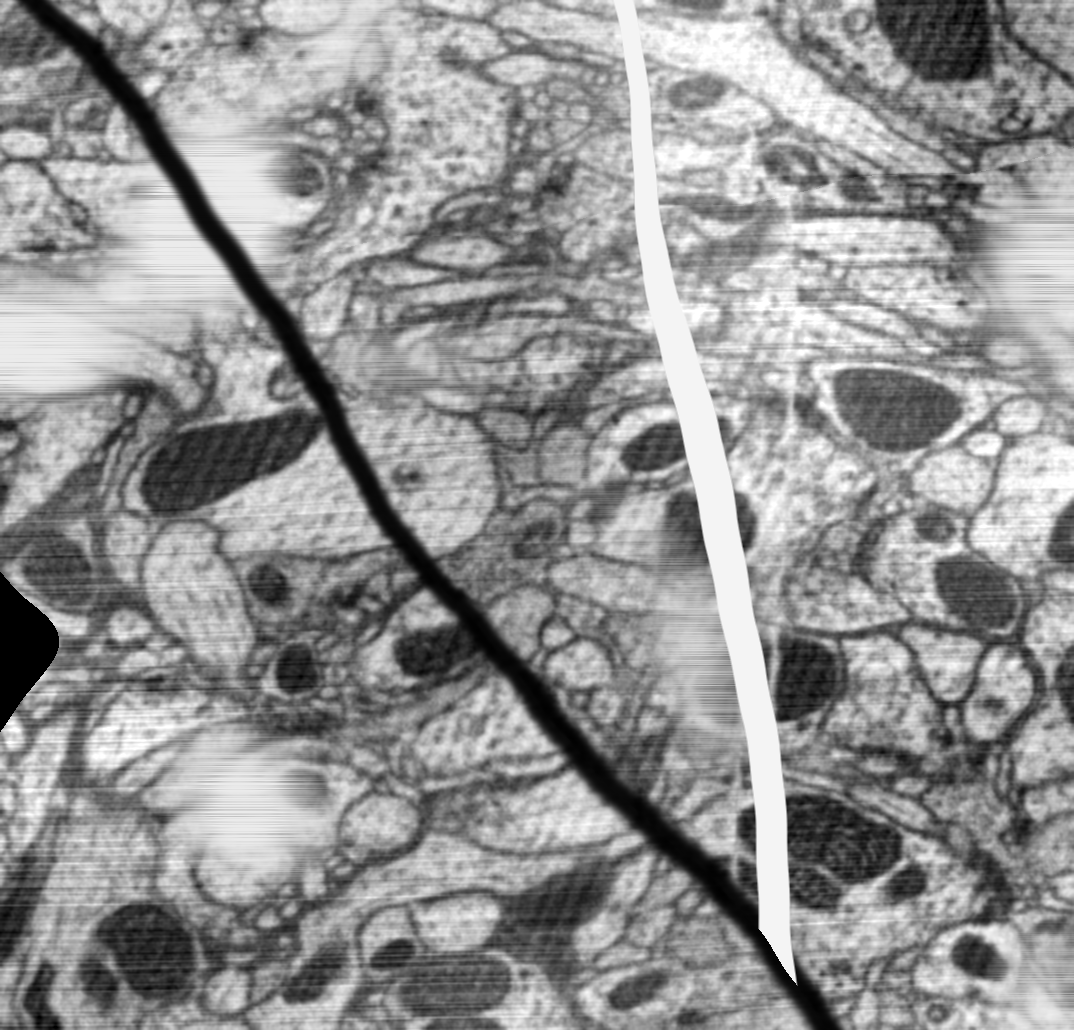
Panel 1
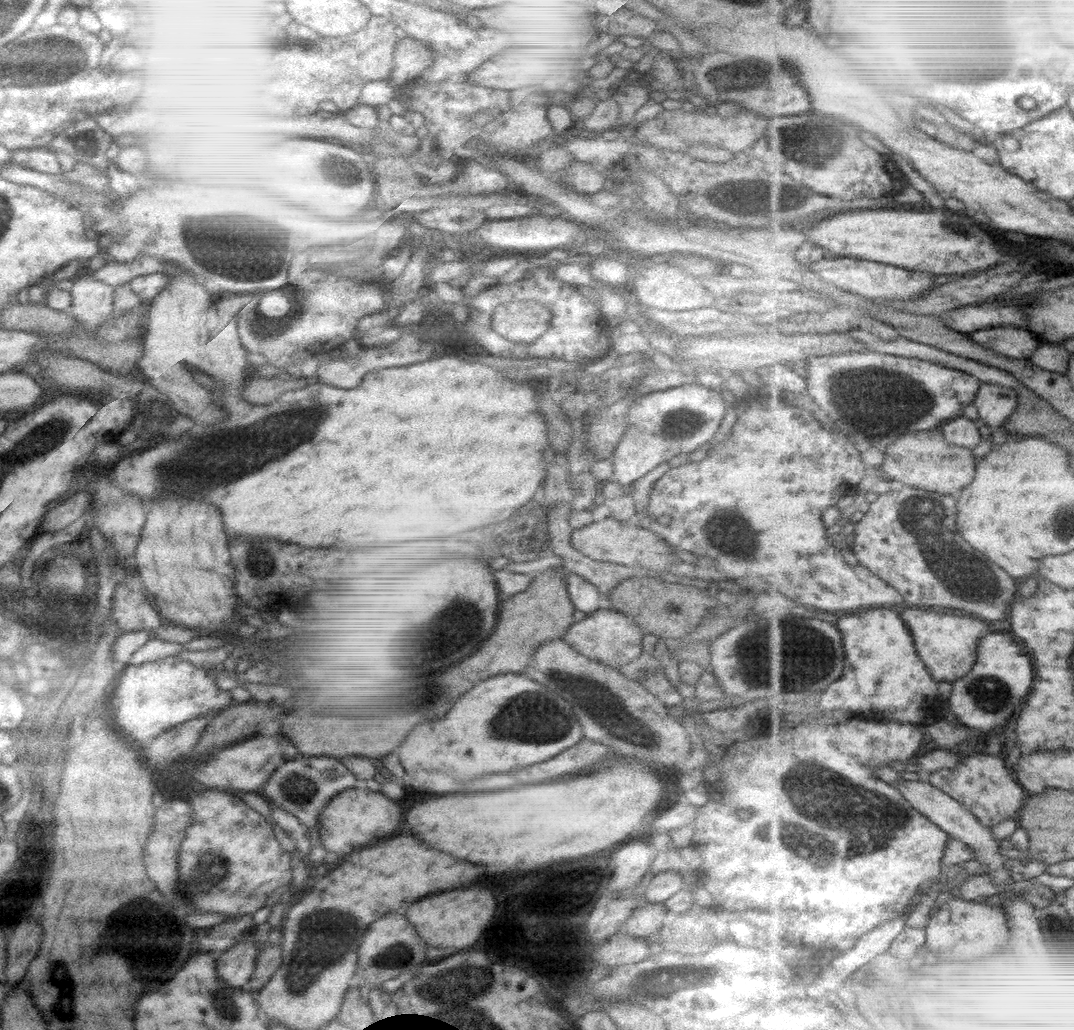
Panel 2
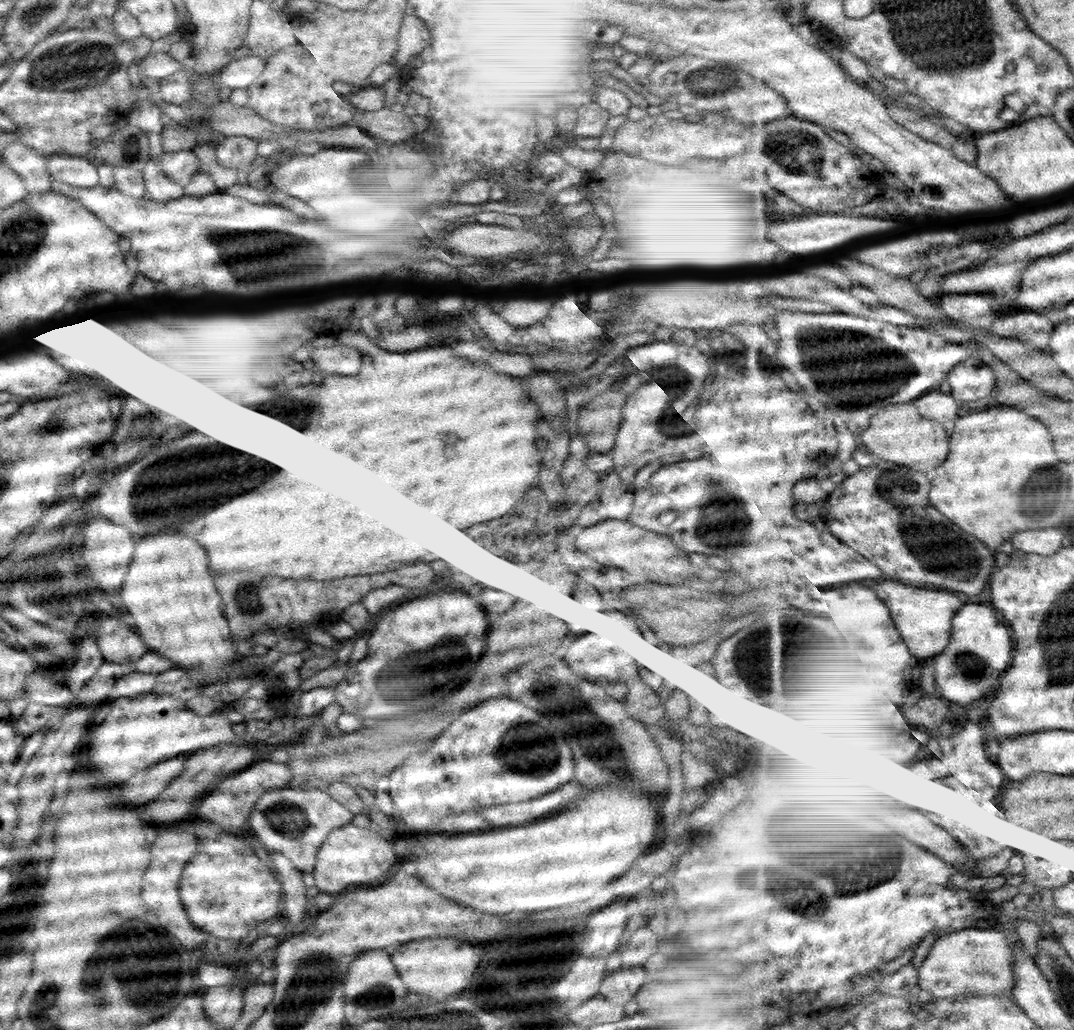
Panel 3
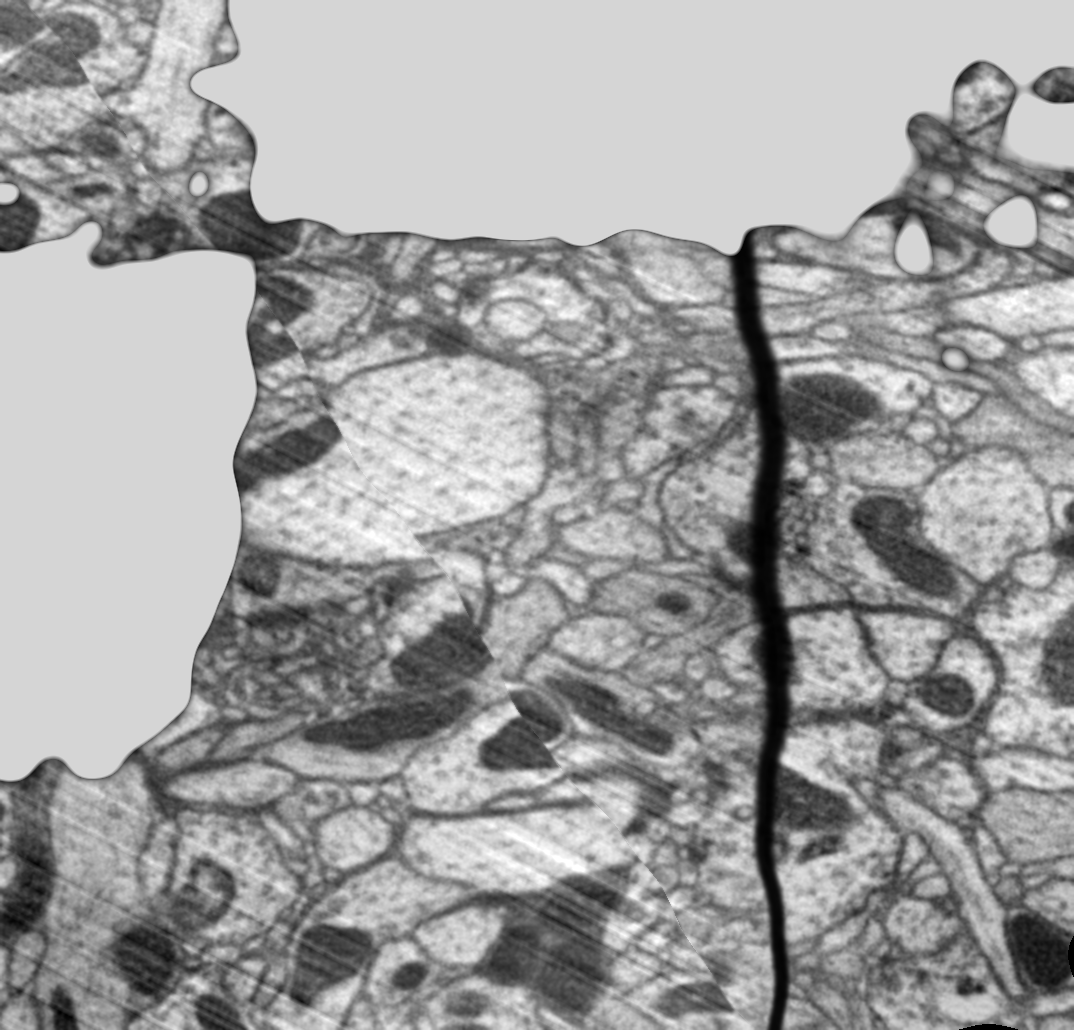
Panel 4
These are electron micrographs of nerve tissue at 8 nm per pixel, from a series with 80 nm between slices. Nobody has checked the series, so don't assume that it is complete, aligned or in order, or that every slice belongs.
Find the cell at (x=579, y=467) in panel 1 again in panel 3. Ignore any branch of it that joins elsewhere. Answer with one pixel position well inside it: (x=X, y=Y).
(x=598, y=420)

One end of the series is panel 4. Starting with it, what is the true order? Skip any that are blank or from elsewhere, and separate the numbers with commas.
4, 2, 3, 1

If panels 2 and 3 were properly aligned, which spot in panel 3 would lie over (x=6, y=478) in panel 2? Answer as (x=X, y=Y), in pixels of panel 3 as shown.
(x=20, y=469)

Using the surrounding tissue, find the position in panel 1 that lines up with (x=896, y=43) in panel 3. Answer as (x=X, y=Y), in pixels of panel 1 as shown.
(x=897, y=59)

